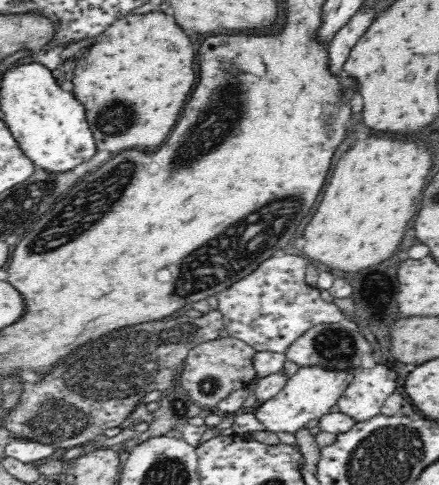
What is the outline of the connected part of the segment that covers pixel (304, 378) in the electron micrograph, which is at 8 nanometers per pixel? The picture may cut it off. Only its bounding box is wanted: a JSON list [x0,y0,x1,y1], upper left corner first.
[253,364,355,431]

